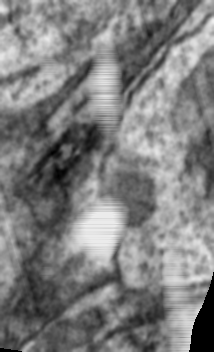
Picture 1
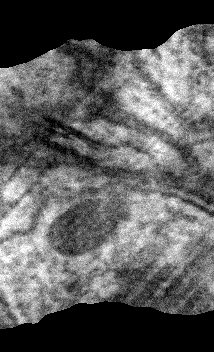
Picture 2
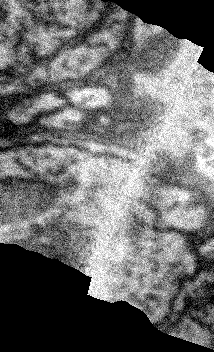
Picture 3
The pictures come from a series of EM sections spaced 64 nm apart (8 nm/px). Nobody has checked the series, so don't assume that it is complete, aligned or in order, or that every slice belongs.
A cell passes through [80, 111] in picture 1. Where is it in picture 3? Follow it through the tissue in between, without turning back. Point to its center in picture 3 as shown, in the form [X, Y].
[65, 119]

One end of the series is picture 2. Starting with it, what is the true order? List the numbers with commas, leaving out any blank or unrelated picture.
2, 1, 3

